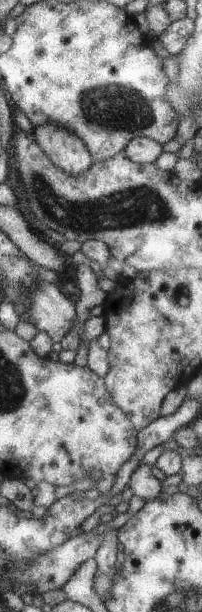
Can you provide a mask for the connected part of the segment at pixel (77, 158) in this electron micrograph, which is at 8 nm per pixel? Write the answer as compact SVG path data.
M41 124L33 128L33 134L35 143L50 158L50 162L67 175L77 176L94 162L83 142L65 128Z

